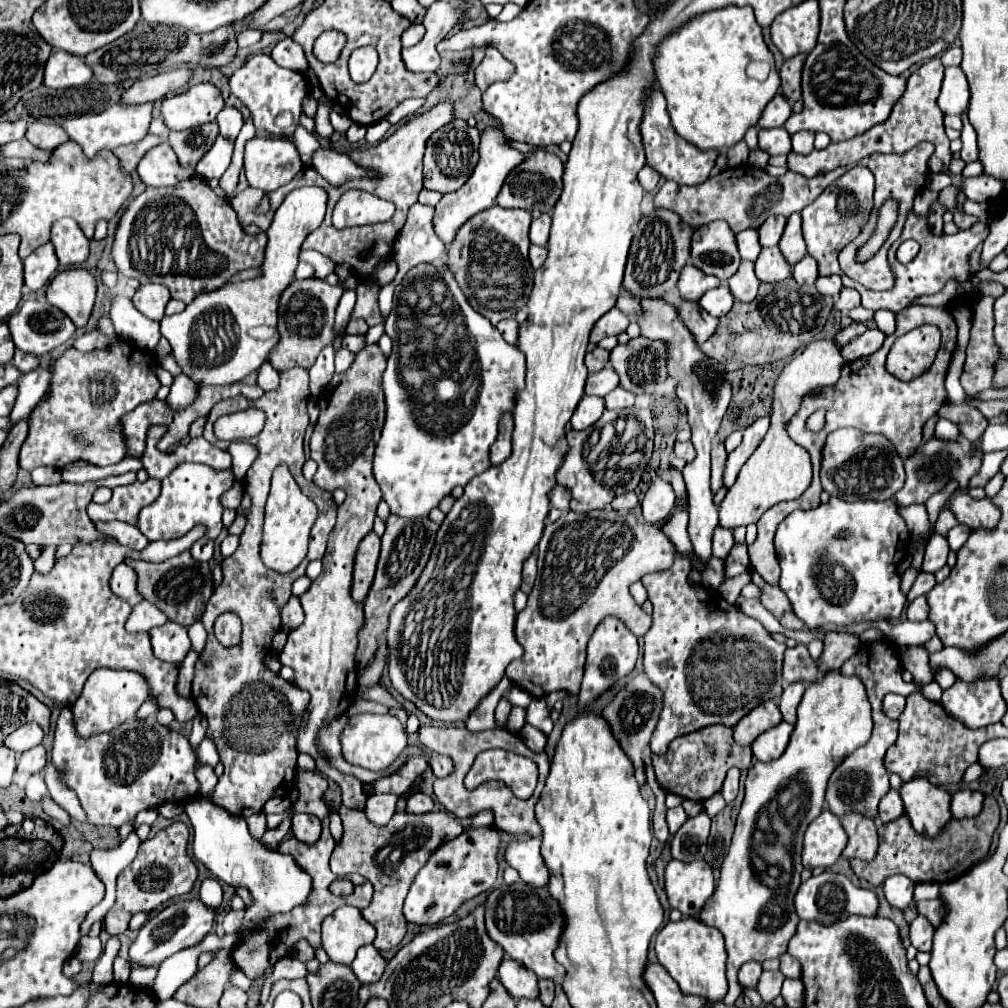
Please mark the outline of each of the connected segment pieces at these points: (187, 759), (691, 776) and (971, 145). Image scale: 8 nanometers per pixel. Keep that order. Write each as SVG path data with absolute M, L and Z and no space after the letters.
M66 707L60 713L60 719L56 723L56 737L54 737L54 749L52 749L52 763L62 773L62 783L78 795L78 801L86 813L86 819L90 825L110 825L120 827L128 819L132 819L136 813L158 807L160 803L168 801L184 801L184 799L196 799L200 783L194 775L194 751L188 743L188 739L172 731L158 721L148 719L130 719L124 725L112 729L110 733L92 735L88 739L82 739L74 731L74 715Z
M708 725L704 729L698 729L690 735L676 737L668 751L660 757L652 755L656 777L666 793L680 795L684 799L692 801L706 801L714 793L720 791L722 781L726 777L726 771L730 767L748 769L752 763L752 749L742 747L732 739L732 729L726 725Z
M964 113L964 117L962 117L962 121L964 121L964 129L962 129L962 159L966 163L971 163L973 161L978 160L978 143L977 143L977 134L974 130L974 127L970 125L968 115Z

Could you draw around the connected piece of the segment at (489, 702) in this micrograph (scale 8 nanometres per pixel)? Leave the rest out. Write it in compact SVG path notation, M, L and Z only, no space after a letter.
M504 675L502 681L500 681L500 683L484 697L484 701L480 701L478 707L468 715L468 719L466 719L466 723L464 723L466 729L468 729L468 731L484 731L484 729L496 727L496 723L494 723L494 709L496 709L500 697L502 697L504 693L508 693L510 687L512 687L512 683L510 683L510 679Z

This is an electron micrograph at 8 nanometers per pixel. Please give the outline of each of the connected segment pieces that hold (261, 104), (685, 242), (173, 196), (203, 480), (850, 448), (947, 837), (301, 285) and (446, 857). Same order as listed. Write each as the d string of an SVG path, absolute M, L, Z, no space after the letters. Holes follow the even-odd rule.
M266 53L250 57L240 69L236 69L230 79L230 89L250 109L258 131L280 137L290 137L294 133L302 115L302 99L308 95L306 77L302 73L276 65L274 59Z
M652 209L646 217L638 221L624 273L622 287L640 297L660 297L676 287L678 275L690 257L690 237L694 233L692 225L682 223L682 219L668 209Z
M194 175L176 187L148 187L138 195L118 221L112 257L122 275L162 283L170 289L172 299L188 305L196 295L220 289L234 273L260 267L266 241L266 233L244 233L230 203L218 197L206 179ZM160 251L164 255L162 263Z
M180 463L164 481L162 481L162 495L148 507L144 507L136 519L136 527L140 533L150 539L176 539L186 535L194 525L206 525L208 537L216 539L222 531L222 503L220 497L226 493L234 483L230 471L212 473L206 465L200 463Z
M854 427L832 431L822 449L822 467L820 479L824 491L832 497L840 497L846 501L858 499L872 499L872 501L886 501L896 495L904 487L906 473L904 461L896 453L894 445L876 433L864 433Z
M984 795L984 807L980 815L972 819L952 819L936 837L926 837L916 833L908 817L902 815L900 819L878 827L880 845L876 857L870 863L864 863L860 859L850 859L850 867L858 879L864 879L874 887L880 887L880 881L884 881L884 877L896 873L910 877L914 883L926 883L926 881L946 883L964 875L974 863L978 863L988 855L992 833L996 831L998 821L1000 821L1000 809L996 799L990 795Z
M316 277L294 281L288 285L288 289L284 289L284 293L280 295L280 303L278 303L280 339L268 355L268 361L272 363L274 369L284 371L296 365L310 369L314 365L320 349L324 349L328 343L334 341L334 333L332 333L334 313L336 313L342 293L344 291L340 287L332 287L326 281L316 279Z
M494 825L468 829L456 839L440 845L440 849L432 853L428 863L414 877L404 903L404 915L408 923L438 925L450 917L464 901L492 889L498 875L498 847L500 835Z

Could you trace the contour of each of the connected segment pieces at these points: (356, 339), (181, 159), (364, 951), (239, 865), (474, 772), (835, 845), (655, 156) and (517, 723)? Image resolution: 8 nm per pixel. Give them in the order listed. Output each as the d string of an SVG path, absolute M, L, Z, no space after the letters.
M344 335L344 337L342 337L342 347L348 349L350 353L358 353L358 351L362 351L364 345L366 345L364 335Z
M206 123L198 129L186 129L186 131L170 131L168 143L178 155L178 163L182 167L194 169L196 163L208 153L214 139L218 135L218 123Z
M364 945L358 949L358 955L350 967L362 983L376 983L384 973L386 961L374 949L374 945Z
M196 799L196 801L186 803L186 813L188 813L188 817L192 821L192 827L194 827L194 845L192 847L194 847L196 859L200 859L214 873L214 877L218 877L220 881L232 885L234 889L244 887L252 895L252 903L246 907L242 925L234 933L228 933L228 935L222 937L224 939L224 947L222 949L232 951L238 943L242 943L252 933L256 933L270 917L274 917L278 913L288 913L294 907L300 907L300 905L308 903L308 897L312 893L312 877L302 867L298 867L298 863L294 861L292 855L284 855L278 849L270 849L260 839L252 837L248 827L246 827L246 821L242 817L234 817L232 813L228 813L226 809L220 809L218 805L214 805L208 799Z
M488 749L476 757L476 763L464 778L464 785L473 790L484 781L504 781L520 799L528 799L534 793L538 769L528 757L522 757L504 749Z
M828 809L812 821L804 835L804 851L802 851L802 865L806 869L814 867L832 867L836 859L842 855L846 847L848 835L840 823L840 817L830 813Z
M652 87L646 91L644 97L644 115L642 115L642 123L640 123L640 135L642 135L642 143L644 143L644 153L646 153L646 165L650 165L652 169L656 169L662 177L672 179L680 185L698 185L704 183L708 179L708 173L712 171L716 157L718 157L718 149L708 149L708 151L700 151L696 145L684 141L670 123L670 117L666 113L666 101L664 95L660 91L660 87Z
M512 707L506 729L512 729L512 733L518 733L518 731L524 727L524 723L526 723L526 709L522 709L522 707Z

